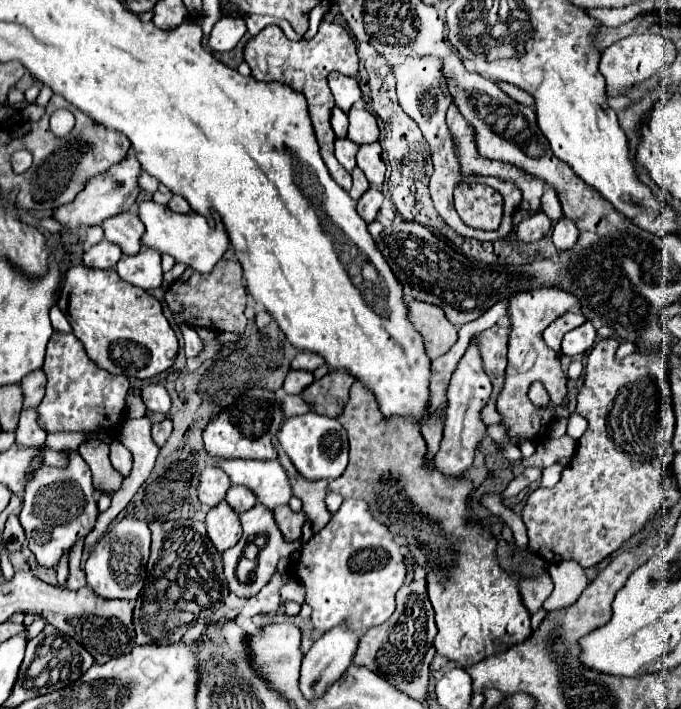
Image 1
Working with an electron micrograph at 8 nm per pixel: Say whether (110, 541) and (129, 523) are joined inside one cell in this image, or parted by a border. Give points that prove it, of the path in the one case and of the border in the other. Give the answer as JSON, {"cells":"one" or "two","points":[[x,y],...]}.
{"cells":"one","points":[[117,530]]}

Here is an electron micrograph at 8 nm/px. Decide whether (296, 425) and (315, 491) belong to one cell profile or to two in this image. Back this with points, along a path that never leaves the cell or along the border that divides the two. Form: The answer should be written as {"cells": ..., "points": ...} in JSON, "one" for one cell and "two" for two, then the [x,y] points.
{"cells":"two","points":[[277,442],[301,476],[304,476],[307,480],[325,479],[328,481]]}

